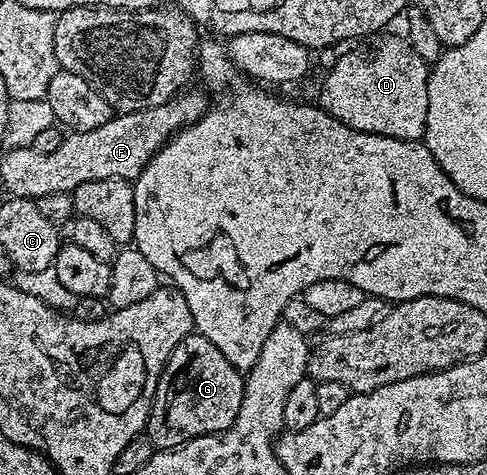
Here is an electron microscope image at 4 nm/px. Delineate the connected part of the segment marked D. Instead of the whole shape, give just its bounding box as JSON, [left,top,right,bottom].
[317,32,429,142]

